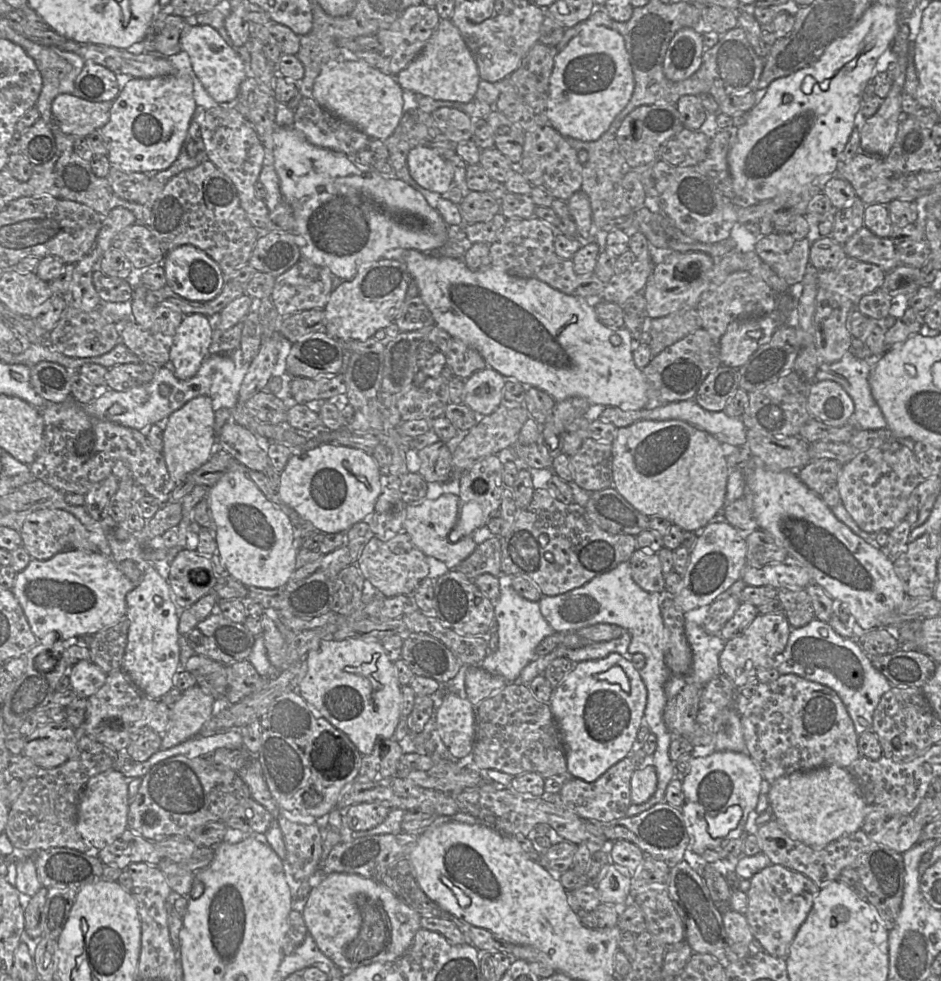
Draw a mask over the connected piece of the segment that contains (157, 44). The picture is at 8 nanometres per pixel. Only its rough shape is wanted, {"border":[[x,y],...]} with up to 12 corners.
{"border":[[169,15],[127,50],[169,58],[181,50],[186,22]]}

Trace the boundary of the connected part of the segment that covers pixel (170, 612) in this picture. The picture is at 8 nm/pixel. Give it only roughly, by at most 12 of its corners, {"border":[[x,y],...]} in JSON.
{"border":[[148,567],[126,595],[122,668],[160,700],[182,671],[180,610]]}

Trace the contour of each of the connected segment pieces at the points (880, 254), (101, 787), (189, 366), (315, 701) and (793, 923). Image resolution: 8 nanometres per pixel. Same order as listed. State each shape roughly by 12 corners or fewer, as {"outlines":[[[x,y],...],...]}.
{"outlines":[[[862,226],[844,245],[847,257],[878,266],[897,266],[890,238]],[[90,778],[77,830],[101,851],[128,828],[128,779]],[[184,316],[168,346],[179,380],[196,375],[209,356],[210,317]],[[378,638],[327,640],[298,693],[362,756],[394,737],[402,687]],[[772,863],[749,881],[755,943],[786,959],[820,889]]]}

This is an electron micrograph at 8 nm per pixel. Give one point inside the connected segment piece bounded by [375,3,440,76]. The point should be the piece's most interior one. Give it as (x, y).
(405, 38)

